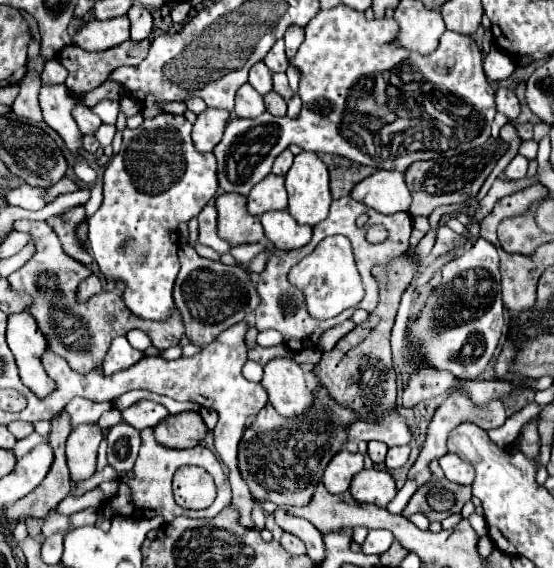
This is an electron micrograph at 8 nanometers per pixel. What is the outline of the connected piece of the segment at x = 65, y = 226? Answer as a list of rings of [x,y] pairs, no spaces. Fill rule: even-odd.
[[[73,207],[71,211],[67,211],[67,213],[61,215],[61,217],[51,217],[51,219],[47,219],[47,223],[51,223],[51,227],[55,229],[55,233],[57,233],[57,237],[59,237],[59,241],[61,241],[61,245],[63,245],[63,251],[65,251],[71,259],[75,259],[75,261],[91,267],[91,265],[93,265],[93,257],[85,251],[83,243],[81,243],[79,237],[77,237],[77,227],[79,227],[83,221],[85,221],[85,209],[83,209],[83,207]]]

